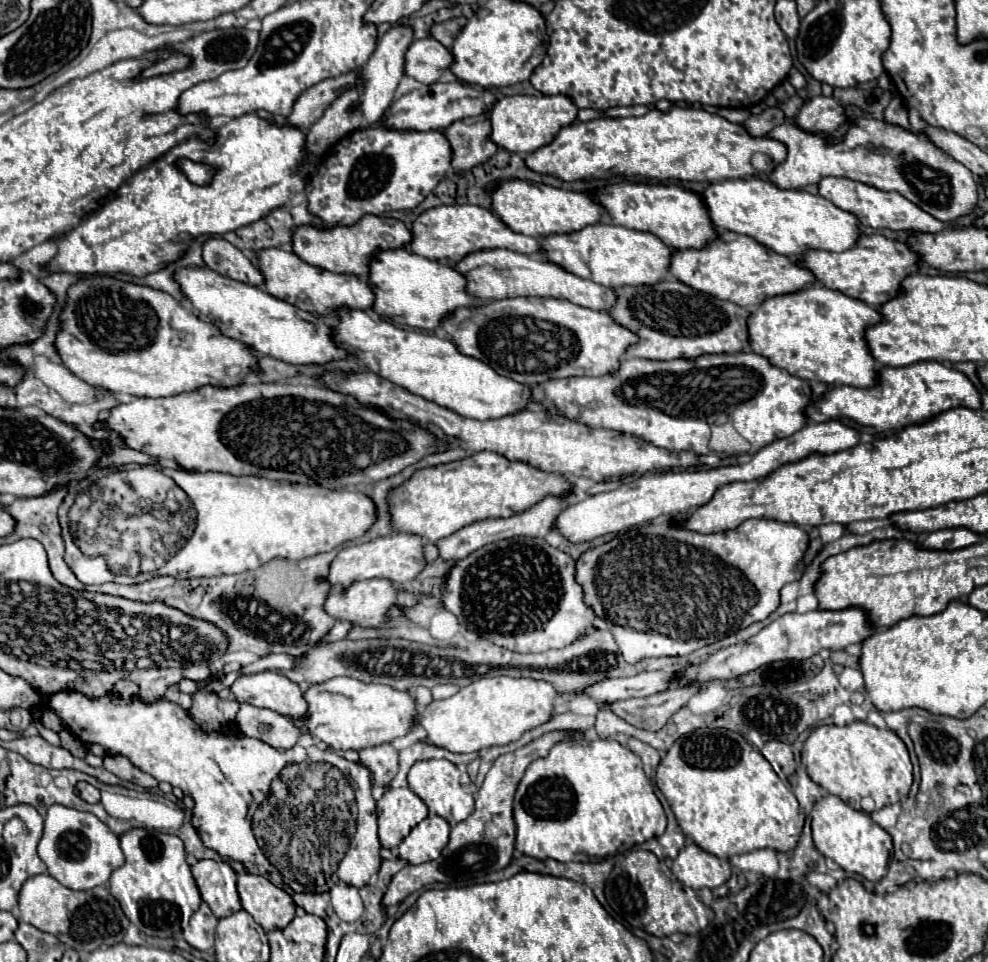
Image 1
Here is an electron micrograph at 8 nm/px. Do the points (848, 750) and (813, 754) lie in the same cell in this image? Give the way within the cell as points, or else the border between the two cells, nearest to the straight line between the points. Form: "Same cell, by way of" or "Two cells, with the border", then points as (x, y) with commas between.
Same cell, by way of (831, 758)

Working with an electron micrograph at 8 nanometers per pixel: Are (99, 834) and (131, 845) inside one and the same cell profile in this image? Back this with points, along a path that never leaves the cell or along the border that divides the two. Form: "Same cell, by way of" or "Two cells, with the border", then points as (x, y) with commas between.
Two cells, with the border (107, 885), (110, 874), (116, 868), (123, 866), (125, 862), (124, 853), (119, 845), (119, 837)

